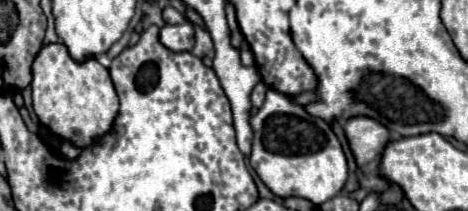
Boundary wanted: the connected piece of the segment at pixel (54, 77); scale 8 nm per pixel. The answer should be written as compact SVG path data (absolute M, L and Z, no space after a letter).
M63 43L45 45L33 63L33 111L55 135L71 141L75 147L85 149L95 145L103 135L113 129L117 117L115 87L109 77L109 71L97 61L87 59L87 63L75 63L67 55Z

